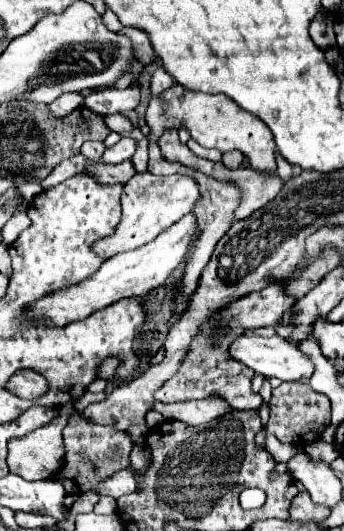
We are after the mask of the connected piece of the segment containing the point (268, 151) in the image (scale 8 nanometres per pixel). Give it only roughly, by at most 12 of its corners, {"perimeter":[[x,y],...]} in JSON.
{"perimeter":[[178,84],[150,100],[156,142],[184,126],[200,146],[240,150],[276,174],[276,142],[260,118],[224,94]]}

